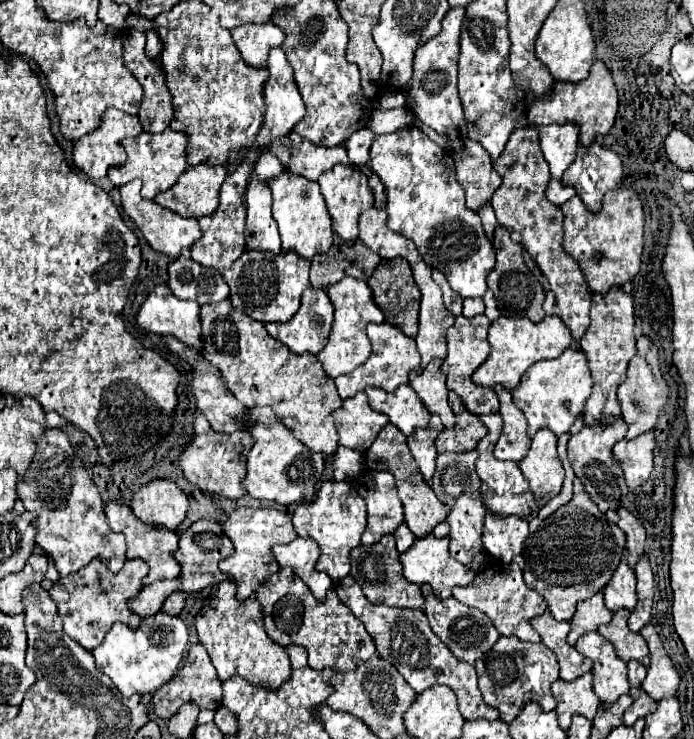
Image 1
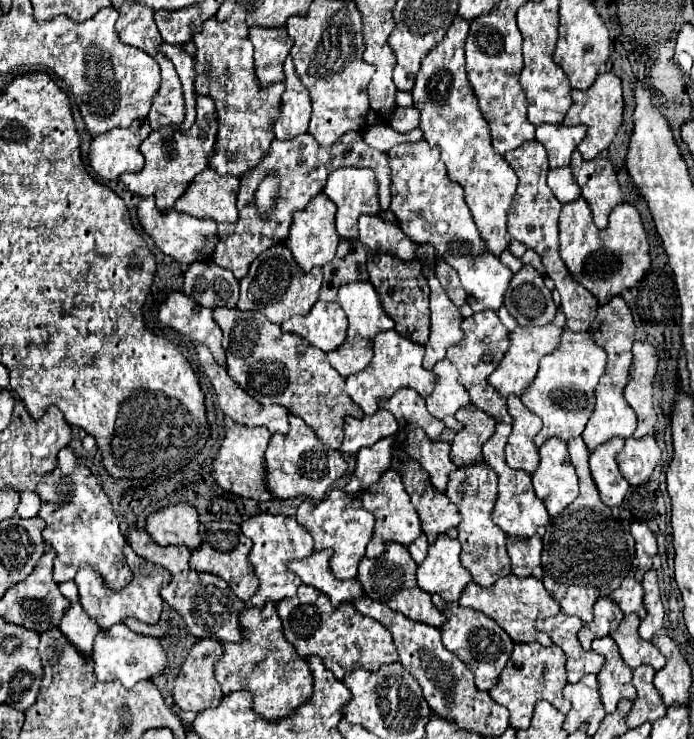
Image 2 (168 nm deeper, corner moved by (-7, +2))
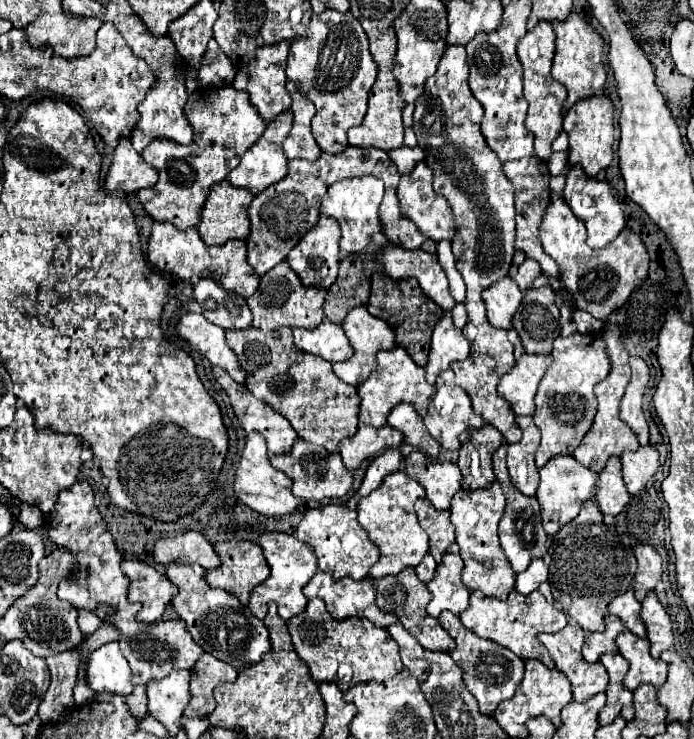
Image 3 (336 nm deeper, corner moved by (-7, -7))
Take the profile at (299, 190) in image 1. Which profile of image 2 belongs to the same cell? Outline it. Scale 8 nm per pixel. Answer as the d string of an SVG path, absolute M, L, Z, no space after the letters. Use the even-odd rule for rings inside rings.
M321 192L305 208L293 212L293 224L289 228L285 246L291 250L301 270L309 272L313 266L325 266L327 262L331 262L335 258L337 244L339 244L339 234L335 230L335 206Z

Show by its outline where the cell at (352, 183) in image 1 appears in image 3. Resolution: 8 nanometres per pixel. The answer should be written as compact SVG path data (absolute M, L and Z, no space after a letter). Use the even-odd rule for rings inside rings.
M359 177L359 179L347 179L333 183L329 191L323 197L321 203L321 213L327 217L335 217L341 227L341 251L345 253L359 253L363 251L369 243L373 233L381 231L379 223L379 205L383 199L383 183L381 179L375 177Z

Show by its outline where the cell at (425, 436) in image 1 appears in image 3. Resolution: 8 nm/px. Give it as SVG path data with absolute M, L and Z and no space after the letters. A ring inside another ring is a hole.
M413 451L405 459L405 473L425 487L427 499L437 509L449 509L453 495L461 489L461 471L457 465L437 463L419 451Z

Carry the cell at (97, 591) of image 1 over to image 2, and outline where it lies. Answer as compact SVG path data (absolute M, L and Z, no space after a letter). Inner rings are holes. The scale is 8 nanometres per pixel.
M133 552L133 580L123 590L111 590L109 586L105 586L105 582L101 582L101 576L95 570L89 570L89 566L81 566L81 570L75 576L79 602L83 610L89 614L89 618L93 618L101 630L109 630L109 626L123 622L125 618L137 618L145 624L157 624L163 608L159 588L163 586L163 582L167 584L169 580L171 574L165 568L151 564L149 560L137 556L135 552Z

